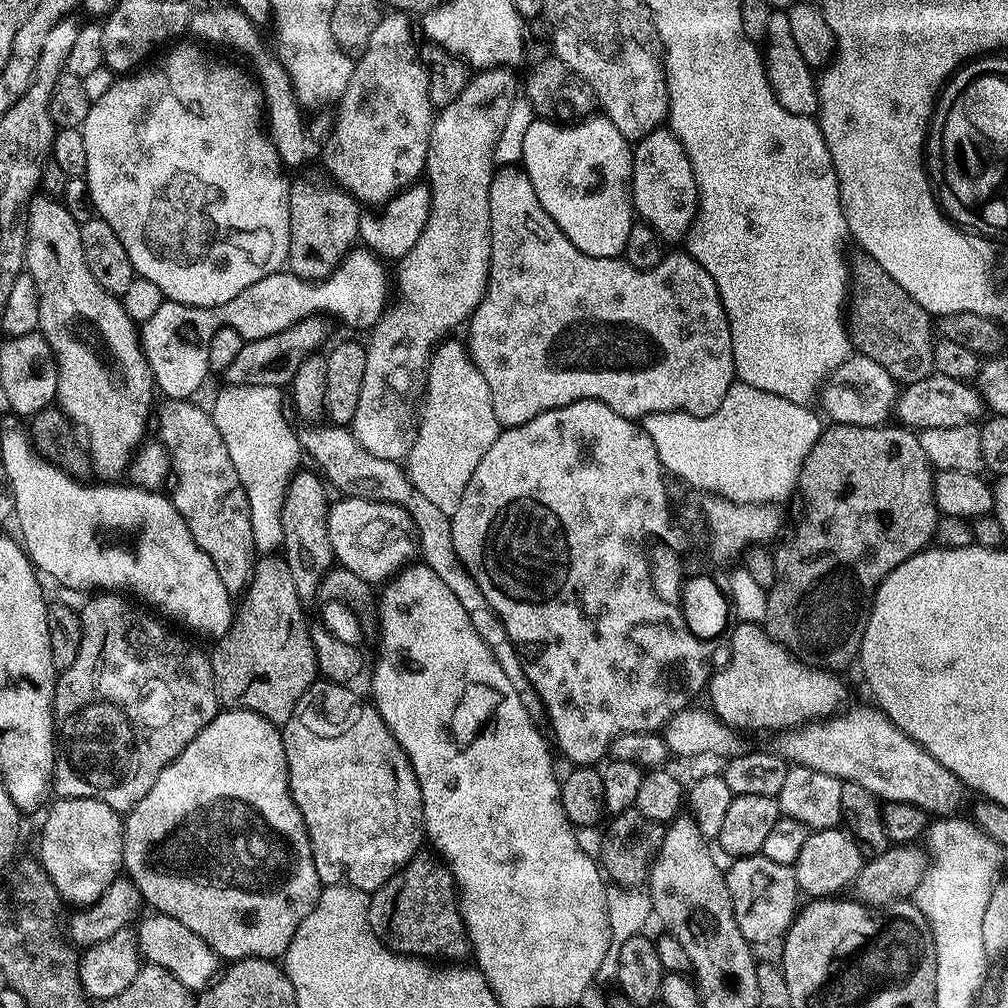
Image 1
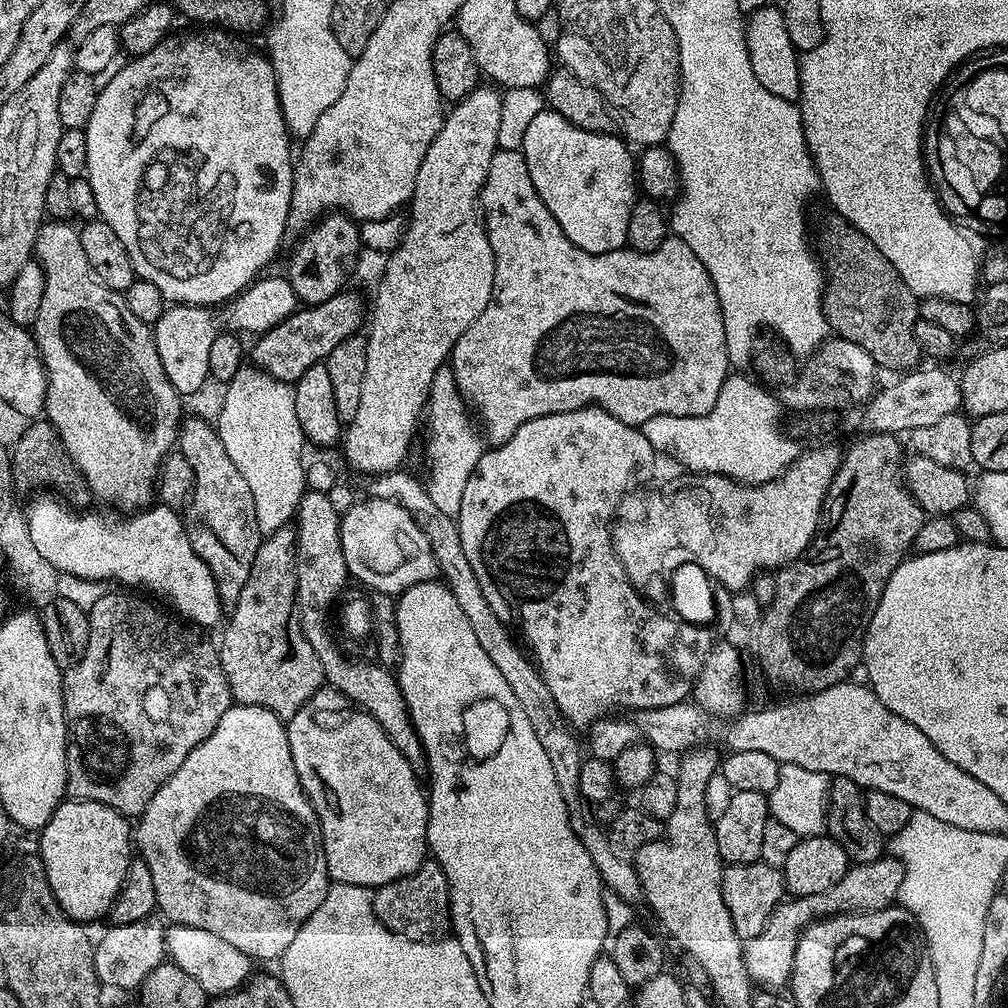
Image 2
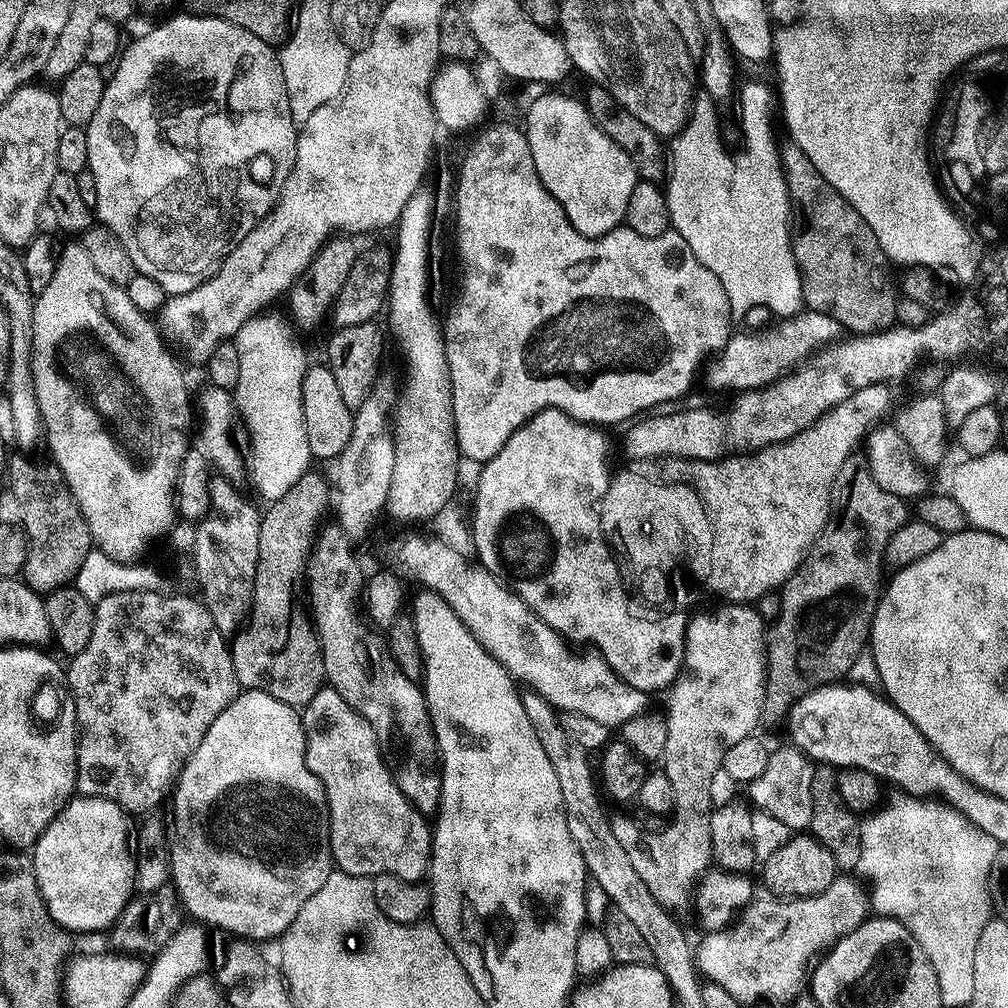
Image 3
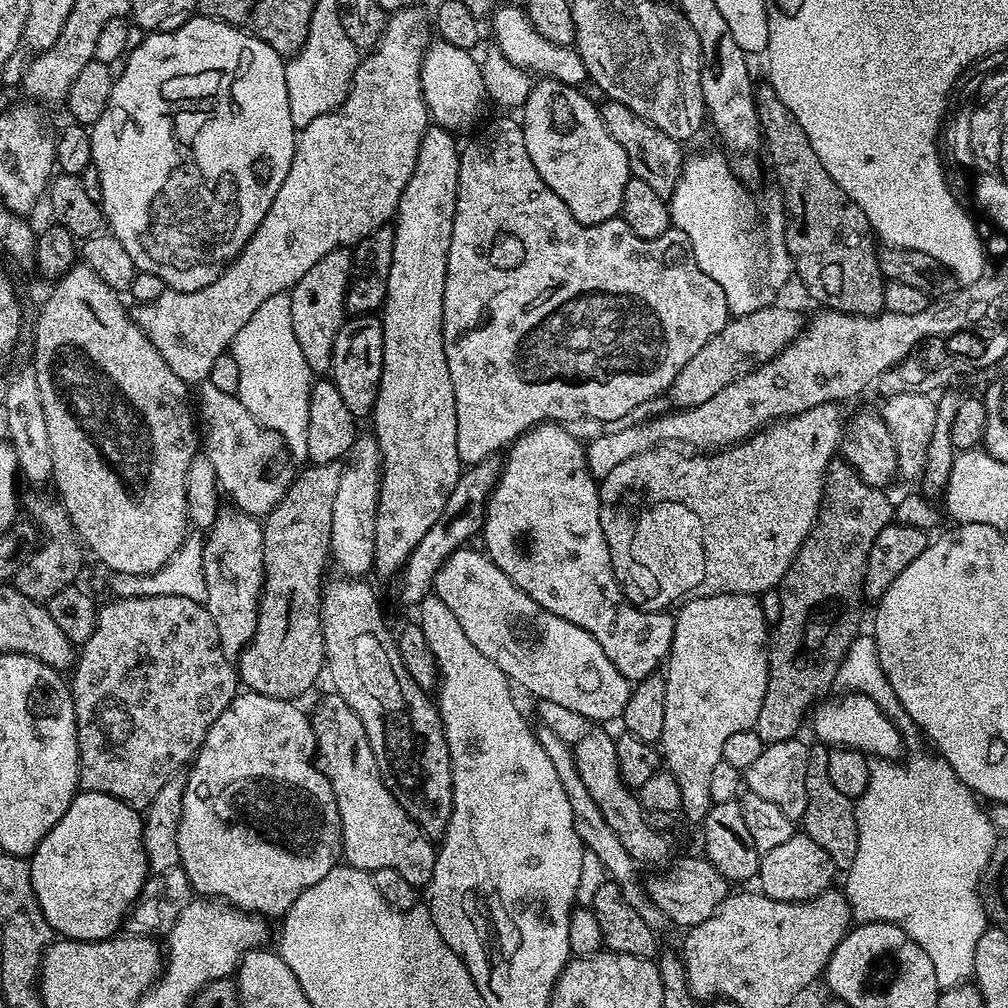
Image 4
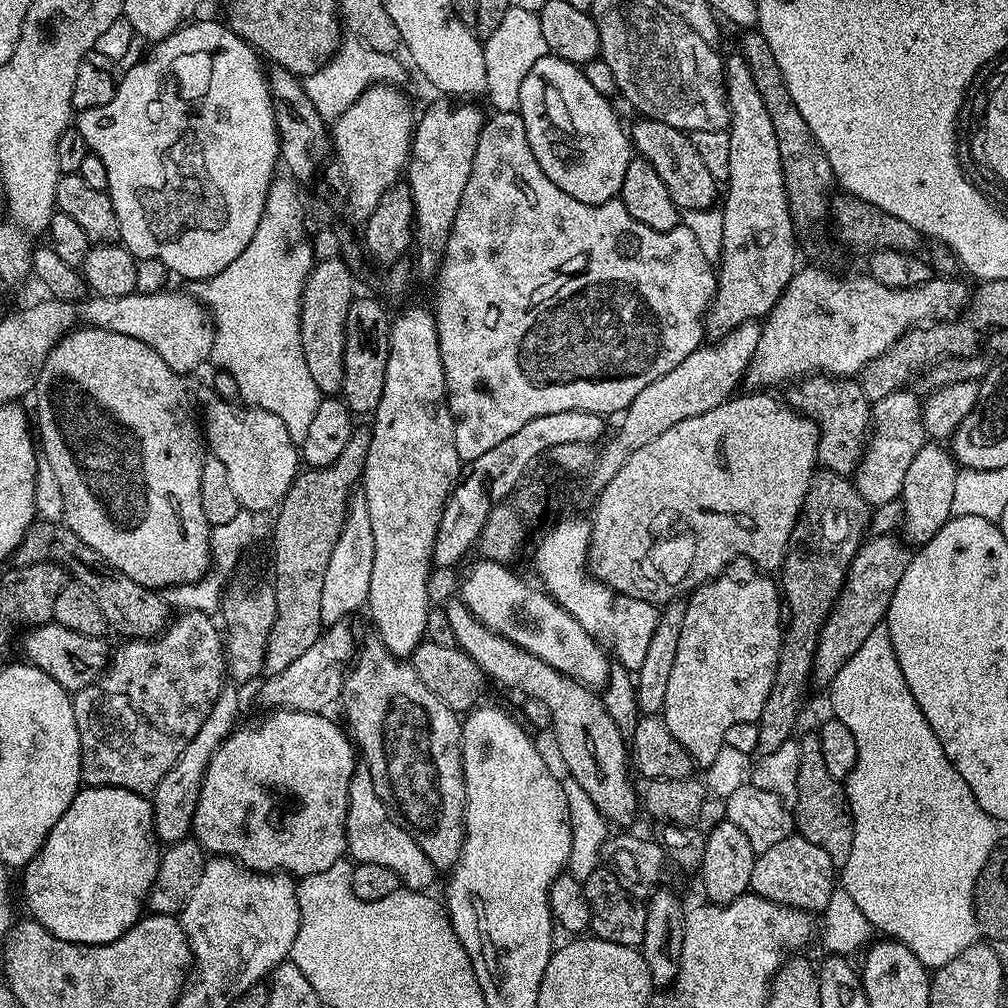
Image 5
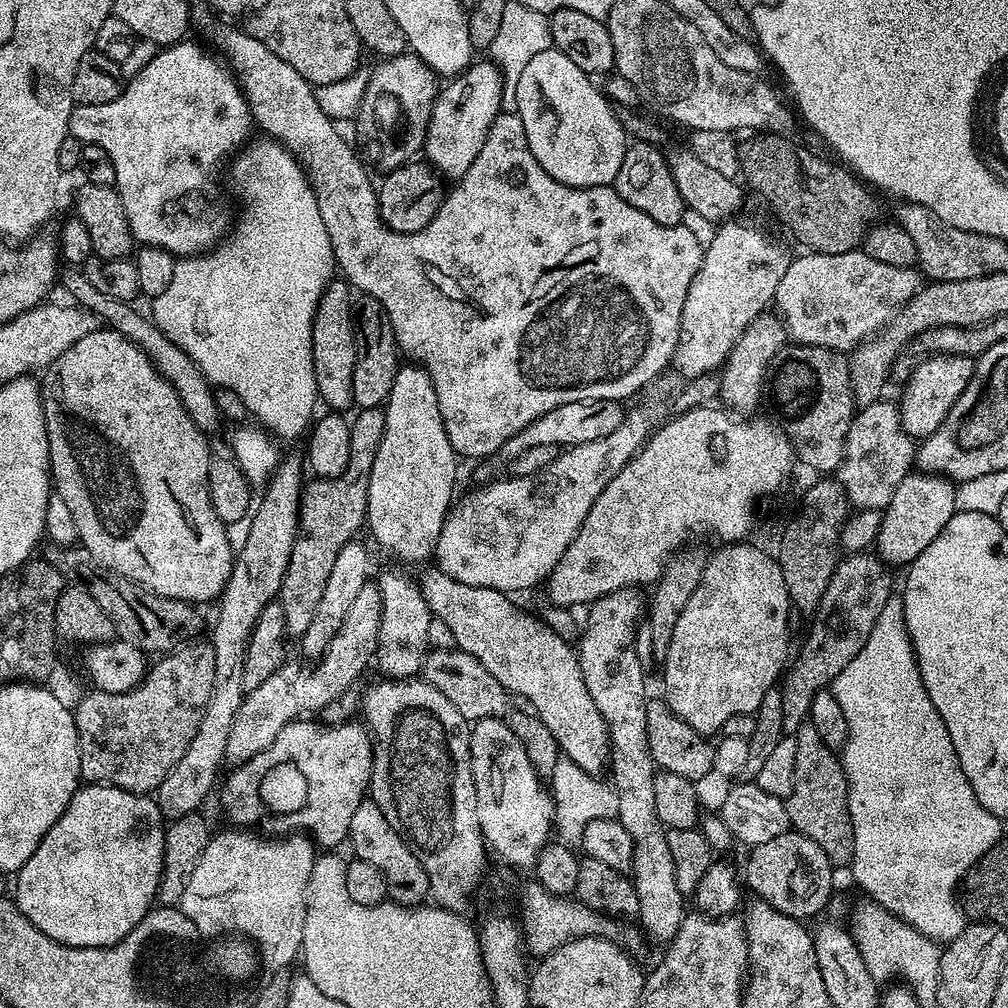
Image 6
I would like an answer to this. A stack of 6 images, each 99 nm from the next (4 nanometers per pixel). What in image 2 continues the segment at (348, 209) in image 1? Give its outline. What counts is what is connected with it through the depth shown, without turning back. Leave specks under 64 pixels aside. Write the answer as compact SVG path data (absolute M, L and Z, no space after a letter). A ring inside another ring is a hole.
M339 210L321 215L314 226L299 237L300 245L292 252L286 279L292 285L292 294L301 305L321 304L345 291L348 275L362 253L360 224Z

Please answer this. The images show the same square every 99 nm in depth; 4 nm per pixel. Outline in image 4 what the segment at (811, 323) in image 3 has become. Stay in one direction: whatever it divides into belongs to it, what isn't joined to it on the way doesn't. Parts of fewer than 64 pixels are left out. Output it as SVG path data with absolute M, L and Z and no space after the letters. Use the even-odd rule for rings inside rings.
M769 306L759 308L745 316L729 319L728 325L682 366L678 378L674 378L670 389L670 397L677 409L700 406L707 402L736 378L746 375L760 364L774 358L789 343L796 339L801 329L805 327L805 317L800 317L792 308L776 308Z

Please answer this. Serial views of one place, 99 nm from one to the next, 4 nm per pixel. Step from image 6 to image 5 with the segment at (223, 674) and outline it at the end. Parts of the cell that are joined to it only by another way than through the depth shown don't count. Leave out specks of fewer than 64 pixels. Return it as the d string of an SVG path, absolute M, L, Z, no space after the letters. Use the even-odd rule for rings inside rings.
M225 683L210 714L206 714L206 722L202 722L198 734L194 734L194 738L188 743L186 750L182 750L176 765L168 771L166 778L162 778L162 782L158 782L155 792L150 797L156 838L161 845L167 846L179 840L185 840L191 833L194 810L198 806L198 798L208 764L214 758L216 751L224 745L224 741L236 731L241 723L240 696L236 691L238 688L235 683Z

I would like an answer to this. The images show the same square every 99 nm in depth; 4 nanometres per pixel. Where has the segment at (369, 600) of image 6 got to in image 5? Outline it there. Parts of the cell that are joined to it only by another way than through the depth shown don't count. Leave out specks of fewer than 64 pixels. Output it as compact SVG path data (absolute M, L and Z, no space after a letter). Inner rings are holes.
M341 622L321 631L314 646L310 646L310 650L302 654L302 658L290 662L286 670L269 675L266 679L268 681L260 688L260 700L265 704L265 709L323 713L335 700L337 703L344 691L345 675L358 648L358 640L356 644L348 626L347 623Z

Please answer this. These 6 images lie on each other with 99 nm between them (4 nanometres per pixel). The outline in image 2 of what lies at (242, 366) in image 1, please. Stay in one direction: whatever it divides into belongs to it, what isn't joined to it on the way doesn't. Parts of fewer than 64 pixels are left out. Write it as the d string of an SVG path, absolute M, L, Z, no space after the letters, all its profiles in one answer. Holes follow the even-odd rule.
M351 290L339 292L334 298L321 304L294 310L287 318L267 329L261 335L264 337L253 348L251 345L251 363L262 372L278 376L285 382L294 382L302 378L302 374L310 370L310 366L327 361L330 350L334 350L338 342L346 342L346 338L357 335L361 331L360 323L363 320L365 323L366 304Z

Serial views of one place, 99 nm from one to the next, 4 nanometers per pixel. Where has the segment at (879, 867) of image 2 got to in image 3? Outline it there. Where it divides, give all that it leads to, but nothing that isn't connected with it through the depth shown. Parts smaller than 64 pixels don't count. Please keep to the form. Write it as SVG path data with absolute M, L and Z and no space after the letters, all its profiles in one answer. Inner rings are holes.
M840 874L817 896L757 899L743 917L744 928L737 932L711 931L701 944L695 945L697 969L711 983L730 990L742 1006L755 1000L794 999L803 988L805 991L806 973L814 957L869 919L873 911L870 892L859 882L855 875Z

